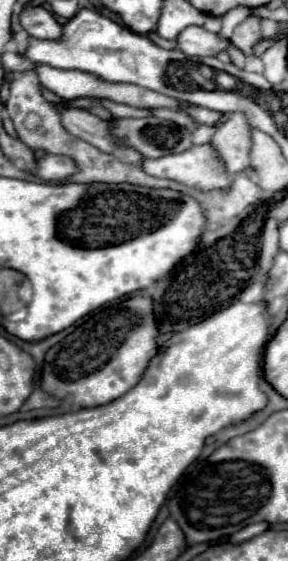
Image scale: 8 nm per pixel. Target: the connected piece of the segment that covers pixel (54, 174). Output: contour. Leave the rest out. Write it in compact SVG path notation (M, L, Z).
M45 154L43 158L35 160L35 176L45 182L61 182L75 172L75 162L67 156L53 156Z

